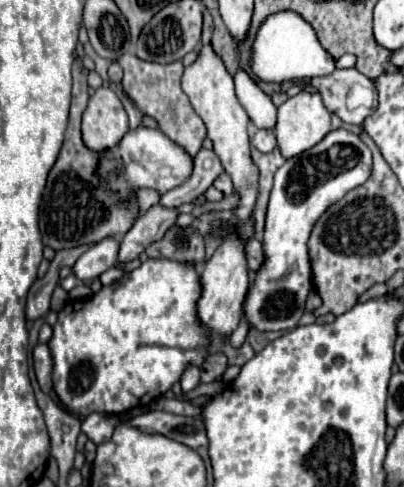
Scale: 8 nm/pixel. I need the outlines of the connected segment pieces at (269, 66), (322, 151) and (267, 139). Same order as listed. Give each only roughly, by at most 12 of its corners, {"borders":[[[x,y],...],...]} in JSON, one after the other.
{"borders":[[[293,10],[269,14],[253,40],[261,82],[327,76],[335,60]],[[345,130],[289,158],[269,198],[243,312],[293,330],[311,292],[307,240],[371,174]],[[269,128],[257,130],[251,146],[261,152],[271,152],[277,146],[275,132]]]}

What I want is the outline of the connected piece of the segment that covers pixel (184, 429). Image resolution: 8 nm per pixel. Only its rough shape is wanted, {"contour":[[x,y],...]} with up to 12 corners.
{"contour":[[147,412],[131,426],[189,448],[207,446],[201,416]]}

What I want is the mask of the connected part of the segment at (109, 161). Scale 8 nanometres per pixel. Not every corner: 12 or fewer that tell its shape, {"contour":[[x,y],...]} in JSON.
{"contour":[[139,126],[109,148],[97,176],[123,196],[165,194],[193,158],[159,128]]}

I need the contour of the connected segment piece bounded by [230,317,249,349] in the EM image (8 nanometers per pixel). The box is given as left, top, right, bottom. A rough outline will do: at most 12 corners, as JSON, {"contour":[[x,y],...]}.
{"contour":[[244,317],[231,335],[234,348],[239,349],[246,340],[249,326]]}

